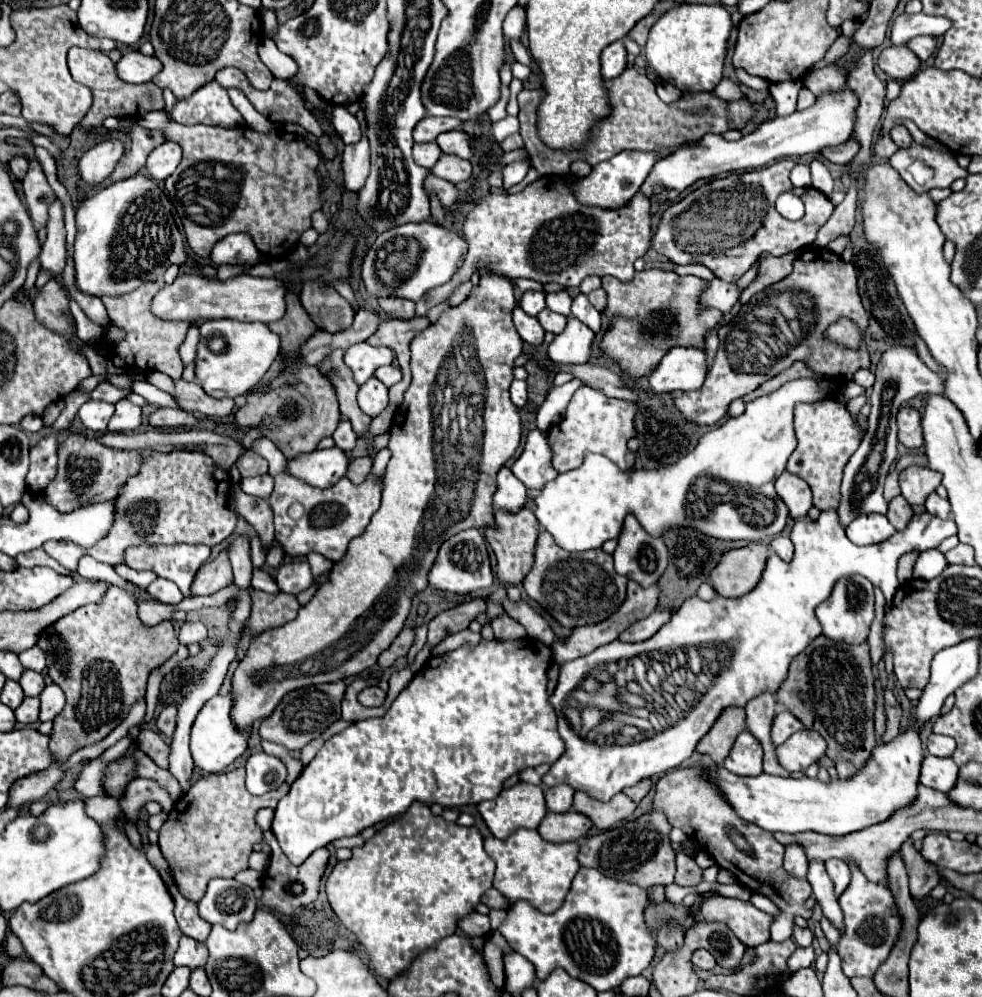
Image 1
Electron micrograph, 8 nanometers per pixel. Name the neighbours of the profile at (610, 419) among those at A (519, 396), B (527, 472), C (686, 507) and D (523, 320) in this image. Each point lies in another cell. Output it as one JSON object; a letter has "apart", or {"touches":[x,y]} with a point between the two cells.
{"A":"apart","B":{"touches":[552,454]},"C":{"touches":[603,456]},"D":"apart"}

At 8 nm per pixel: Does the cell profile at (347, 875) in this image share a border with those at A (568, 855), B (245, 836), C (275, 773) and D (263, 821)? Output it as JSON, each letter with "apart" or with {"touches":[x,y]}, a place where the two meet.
{"A":{"touches":[492,859]},"B":"apart","C":"apart","D":"apart"}

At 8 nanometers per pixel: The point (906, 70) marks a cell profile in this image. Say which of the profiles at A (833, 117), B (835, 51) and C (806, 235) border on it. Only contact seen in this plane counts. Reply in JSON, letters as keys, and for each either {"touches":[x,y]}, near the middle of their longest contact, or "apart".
{"A":"apart","B":"apart","C":"apart"}

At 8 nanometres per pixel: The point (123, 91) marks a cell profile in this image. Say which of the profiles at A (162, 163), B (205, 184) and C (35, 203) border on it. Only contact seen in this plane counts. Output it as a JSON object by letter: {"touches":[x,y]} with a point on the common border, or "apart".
{"A":"apart","B":{"touches":[148,112]},"C":"apart"}

